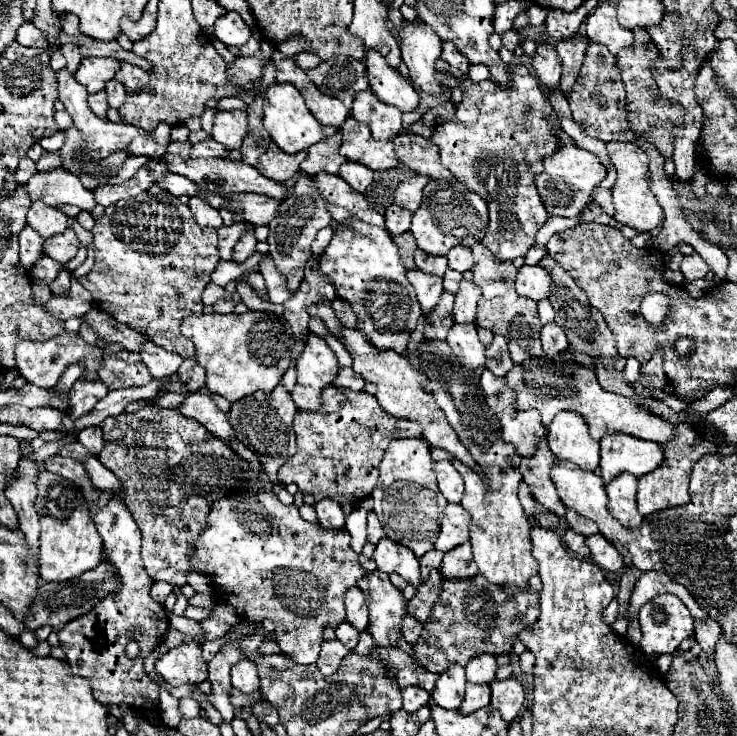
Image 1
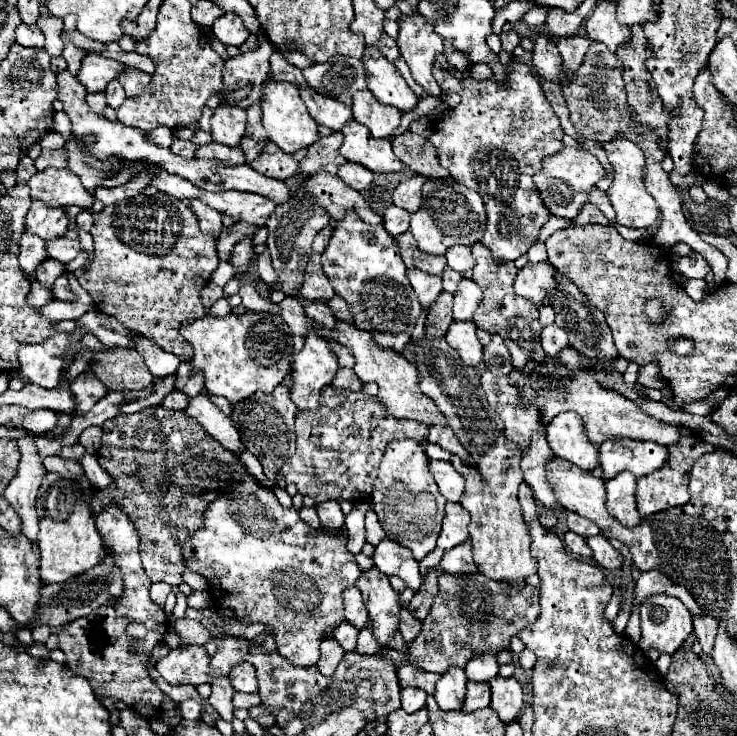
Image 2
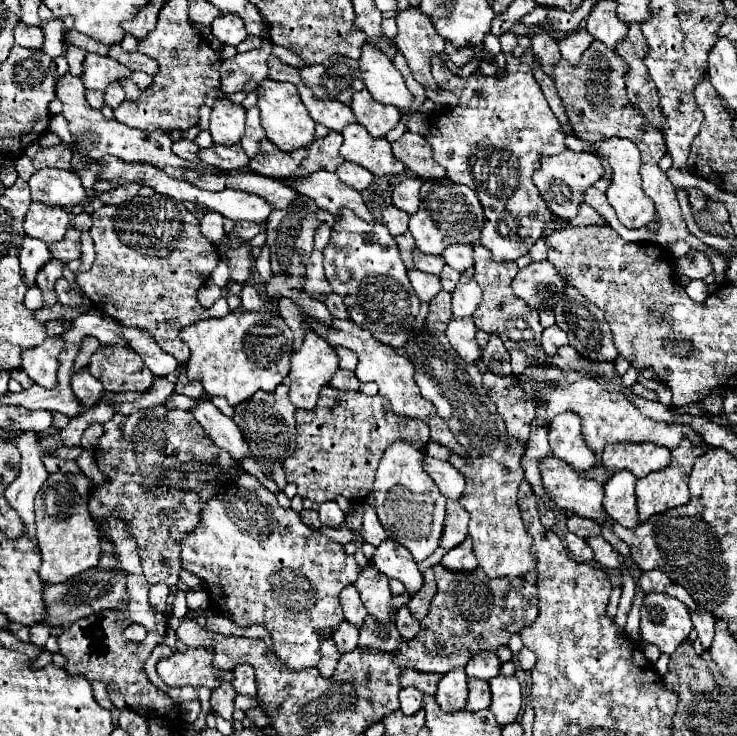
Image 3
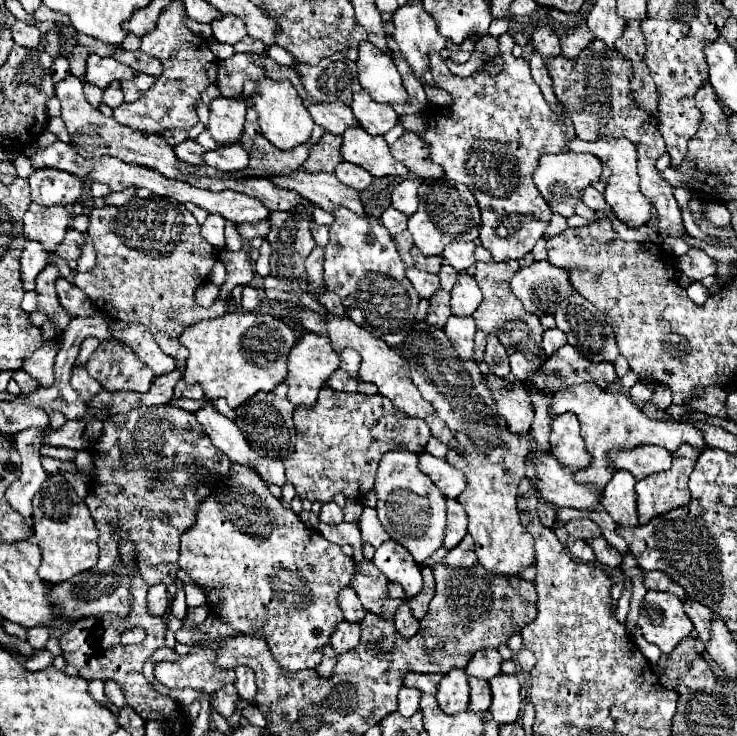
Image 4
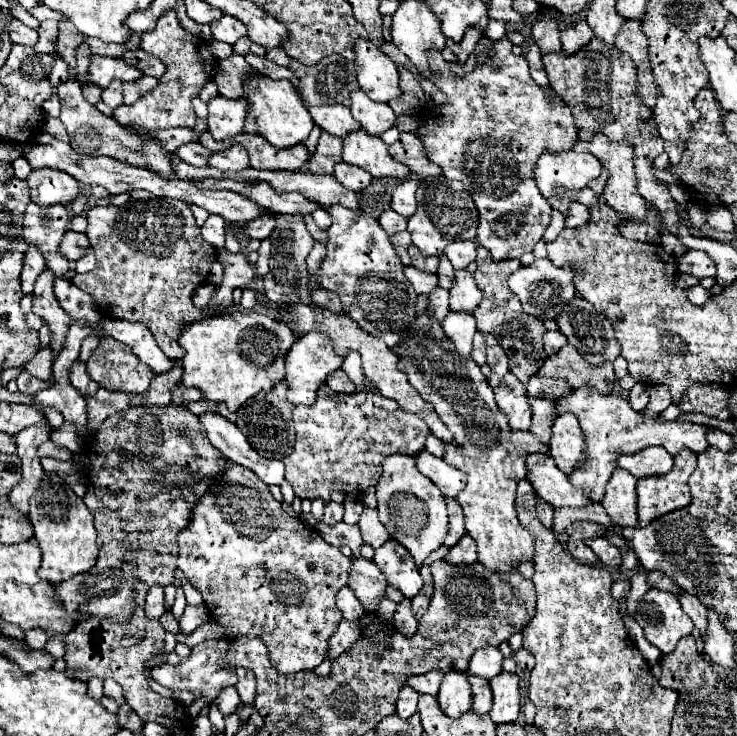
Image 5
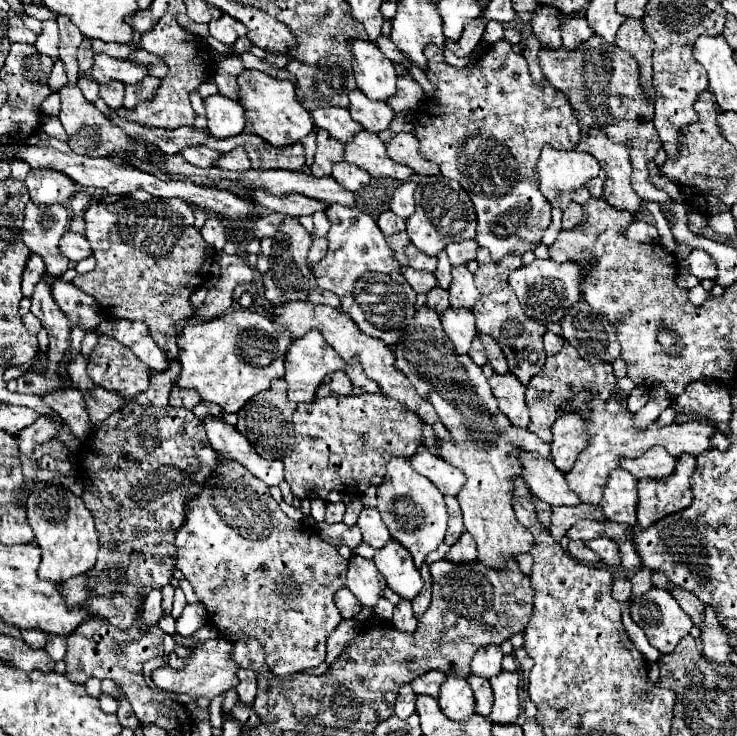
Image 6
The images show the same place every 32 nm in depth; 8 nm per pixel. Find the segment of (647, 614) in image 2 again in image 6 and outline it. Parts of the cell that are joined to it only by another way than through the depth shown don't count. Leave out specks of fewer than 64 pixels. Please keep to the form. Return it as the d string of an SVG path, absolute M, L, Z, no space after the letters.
M650 588L646 594L638 596L630 606L630 616L660 654L674 652L676 644L694 626L676 598L660 588Z

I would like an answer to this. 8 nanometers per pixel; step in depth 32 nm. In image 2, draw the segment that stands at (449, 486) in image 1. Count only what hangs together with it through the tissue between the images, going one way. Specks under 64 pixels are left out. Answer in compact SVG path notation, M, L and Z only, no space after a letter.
M430 460L430 472L432 472L440 492L446 496L446 500L458 502L460 496L464 494L464 478L454 470L454 466L450 462Z

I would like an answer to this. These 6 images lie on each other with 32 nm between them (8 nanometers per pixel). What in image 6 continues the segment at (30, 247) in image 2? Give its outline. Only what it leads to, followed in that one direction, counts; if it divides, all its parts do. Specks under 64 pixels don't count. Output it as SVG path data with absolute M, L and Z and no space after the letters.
M32 254L30 260L28 260L28 266L24 270L24 276L22 276L22 292L26 298L32 296L36 284L40 282L40 278L46 274L46 268L44 268L44 262L40 260L40 256Z

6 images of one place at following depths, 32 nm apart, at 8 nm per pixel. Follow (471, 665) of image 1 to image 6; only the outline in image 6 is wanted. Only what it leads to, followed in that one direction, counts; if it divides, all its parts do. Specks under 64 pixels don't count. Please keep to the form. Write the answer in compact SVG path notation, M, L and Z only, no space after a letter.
M484 646L484 648L480 648L478 652L476 652L476 656L474 656L474 660L472 660L472 674L476 674L476 676L482 676L482 678L492 678L492 676L496 676L500 670L502 670L502 666L500 666L500 662L502 662L502 650L500 650L500 646Z

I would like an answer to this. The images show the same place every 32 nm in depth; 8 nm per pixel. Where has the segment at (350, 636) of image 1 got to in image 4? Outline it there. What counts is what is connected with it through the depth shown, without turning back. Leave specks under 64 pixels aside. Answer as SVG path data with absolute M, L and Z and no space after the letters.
M340 622L336 632L330 638L330 646L334 648L336 656L342 652L348 652L348 648L354 648L360 640L360 624L356 622Z

